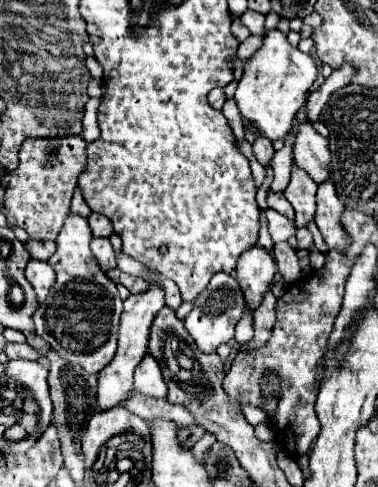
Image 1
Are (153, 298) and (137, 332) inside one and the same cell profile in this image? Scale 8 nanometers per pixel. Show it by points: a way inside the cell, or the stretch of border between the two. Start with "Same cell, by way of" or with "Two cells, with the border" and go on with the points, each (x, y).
Same cell, by way of (139, 331)

